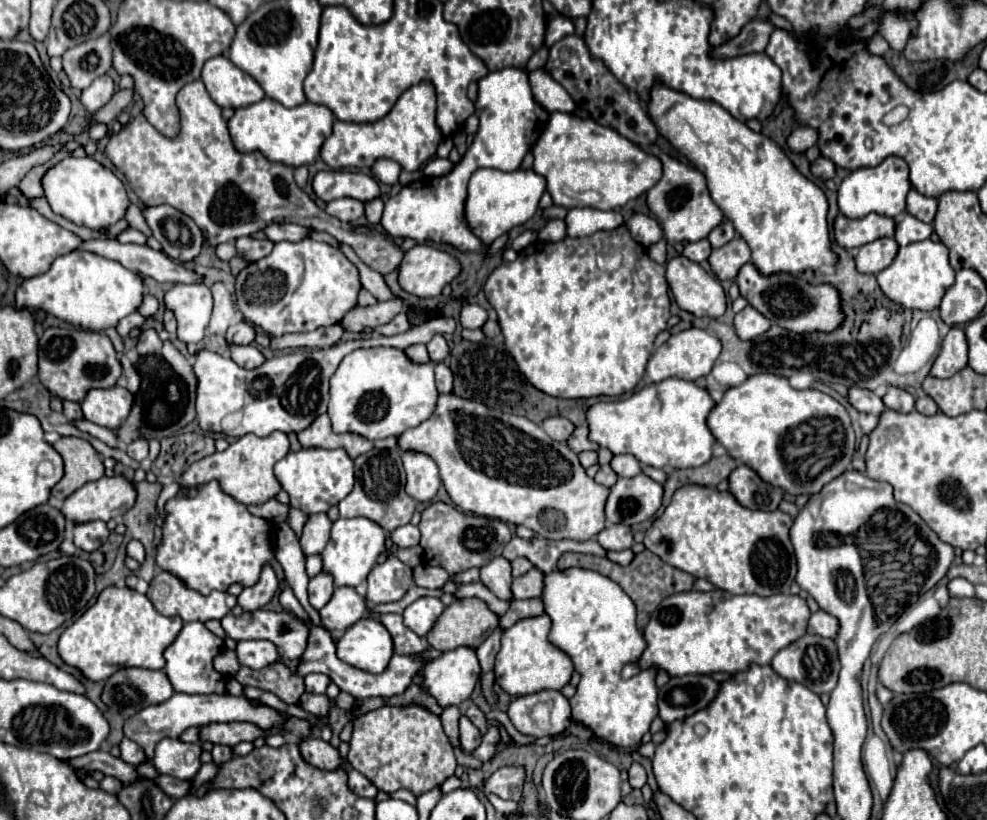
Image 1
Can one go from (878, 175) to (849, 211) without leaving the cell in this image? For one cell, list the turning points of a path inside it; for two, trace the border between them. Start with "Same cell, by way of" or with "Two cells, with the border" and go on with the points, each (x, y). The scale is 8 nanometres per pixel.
Same cell, by way of (880, 176), (863, 197)

